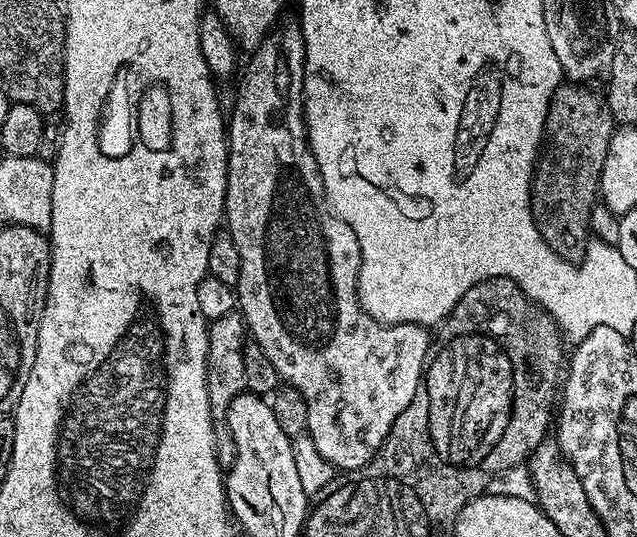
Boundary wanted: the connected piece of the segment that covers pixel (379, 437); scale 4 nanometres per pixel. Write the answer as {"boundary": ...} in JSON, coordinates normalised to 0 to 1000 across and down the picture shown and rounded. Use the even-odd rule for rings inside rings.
{"boundary":[[[466,34],[449,35],[432,43],[430,52],[414,69],[414,76],[402,93],[391,97],[392,110],[378,127],[374,147],[374,171],[367,177],[367,201],[358,207],[358,279],[355,285],[355,389],[352,423],[370,449],[370,464],[377,464],[377,516],[370,536],[372,577],[386,598],[386,615],[397,637],[414,650],[414,665],[427,672],[438,708],[444,715],[465,723],[482,750],[482,795],[487,819],[496,829],[502,851],[518,862],[520,872],[532,879],[560,877],[564,870],[579,862],[601,821],[620,801],[619,786],[644,758],[650,741],[658,741],[659,715],[666,706],[666,685],[677,659],[675,622],[670,611],[656,601],[600,601],[584,592],[565,568],[562,559],[562,510],[565,508],[565,453],[559,449],[559,434],[553,419],[540,419],[534,404],[512,376],[512,354],[502,330],[502,315],[496,307],[496,292],[487,276],[487,261],[480,257],[480,216],[474,190],[477,166],[477,121],[480,119],[480,78],[474,69],[474,45]]]}

